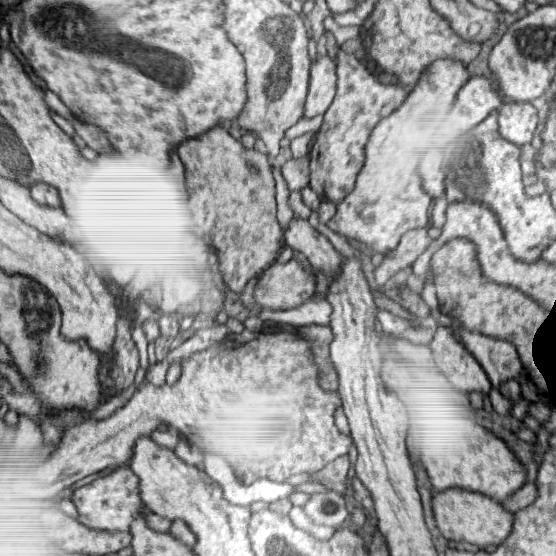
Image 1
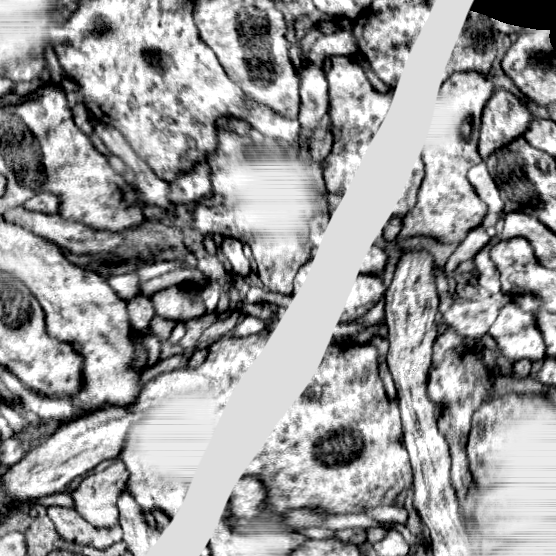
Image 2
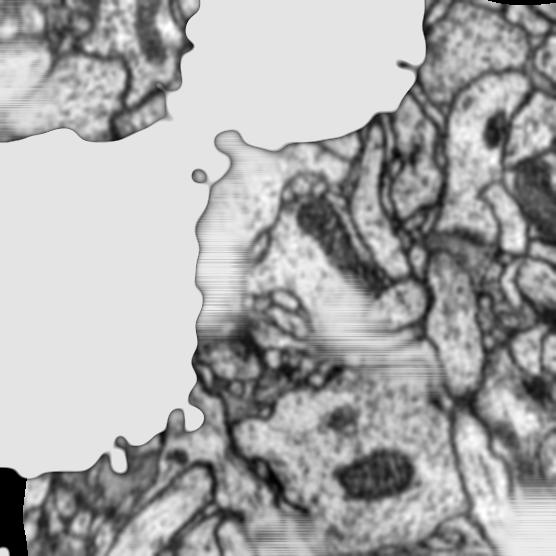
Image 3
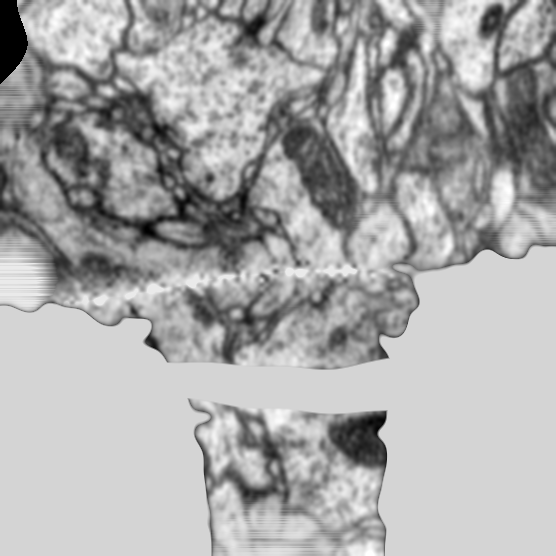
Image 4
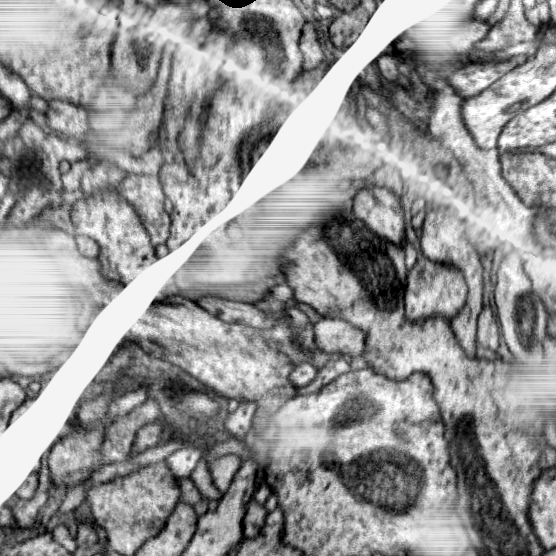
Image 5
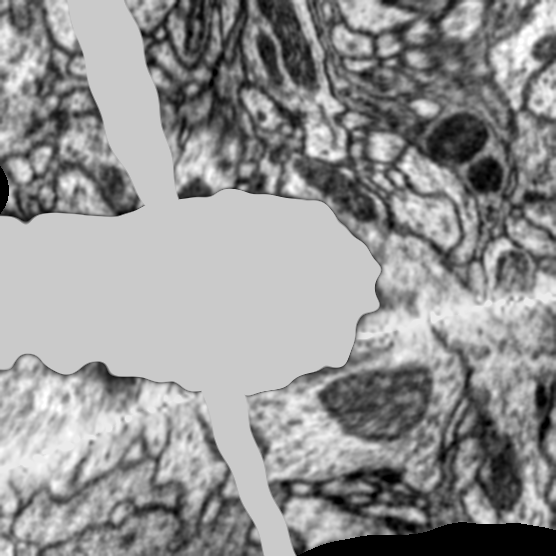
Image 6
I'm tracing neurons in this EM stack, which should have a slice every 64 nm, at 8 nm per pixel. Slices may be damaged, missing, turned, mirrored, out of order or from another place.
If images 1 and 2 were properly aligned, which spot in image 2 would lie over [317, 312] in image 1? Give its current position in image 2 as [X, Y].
[376, 322]

